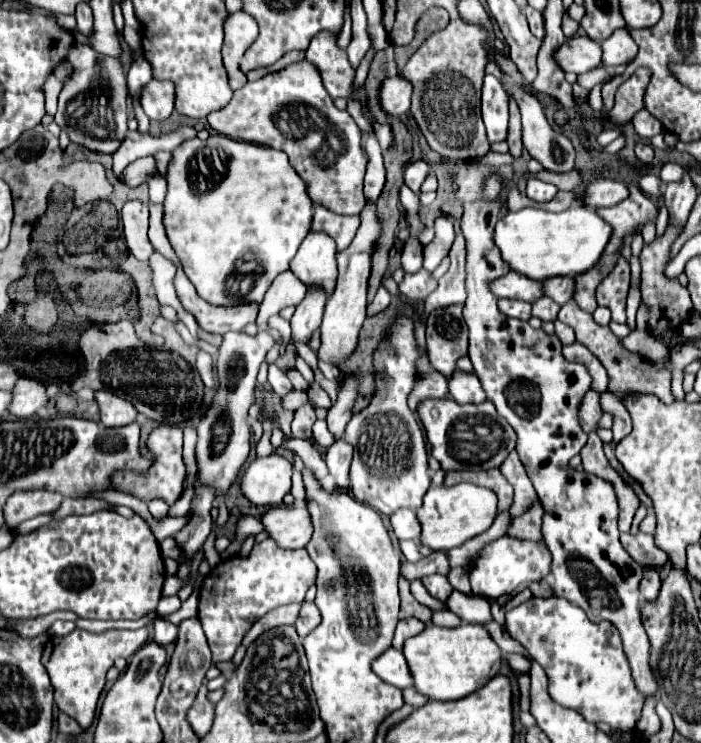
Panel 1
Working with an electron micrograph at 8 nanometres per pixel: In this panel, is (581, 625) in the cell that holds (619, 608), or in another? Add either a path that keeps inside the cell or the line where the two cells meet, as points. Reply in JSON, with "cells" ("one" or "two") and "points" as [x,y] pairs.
{"cells":"two","points":[[552,597],[566,598],[569,602],[585,610],[588,617],[592,620],[612,622],[621,635],[624,653],[629,664]]}

